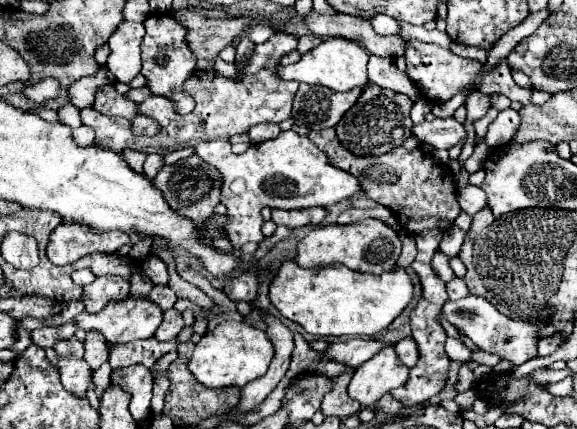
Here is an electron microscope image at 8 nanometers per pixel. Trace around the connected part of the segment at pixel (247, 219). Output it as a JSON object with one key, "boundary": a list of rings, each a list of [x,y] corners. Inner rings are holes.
{"boundary":[[[280,132],[276,138],[252,144],[244,154],[234,154],[230,150],[228,140],[216,142],[200,142],[194,146],[194,152],[208,164],[216,166],[222,174],[222,204],[228,208],[228,222],[224,232],[230,242],[240,248],[246,242],[262,242],[264,235],[261,231],[262,218],[260,210],[264,206],[270,208],[290,208],[302,210],[312,206],[332,206],[354,194],[362,192],[360,182],[328,164],[328,158],[322,150],[318,150],[308,136],[298,136],[296,132]]]}

